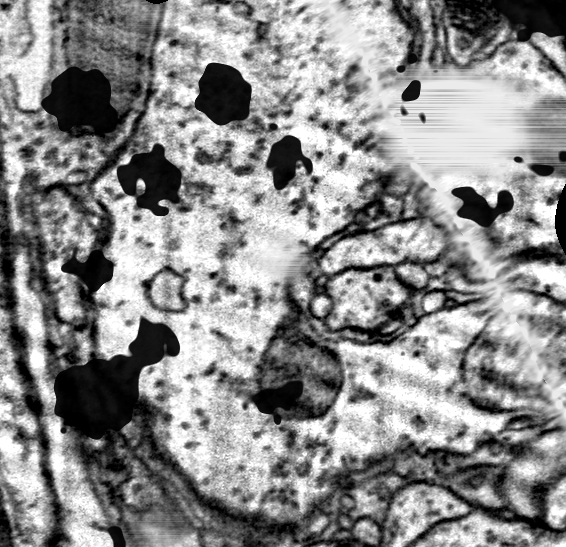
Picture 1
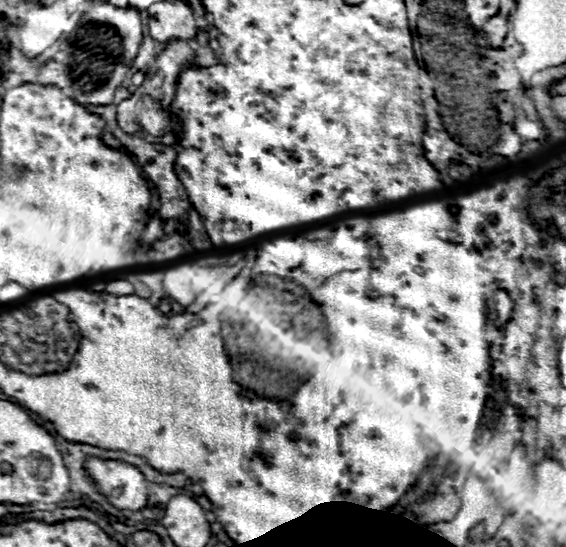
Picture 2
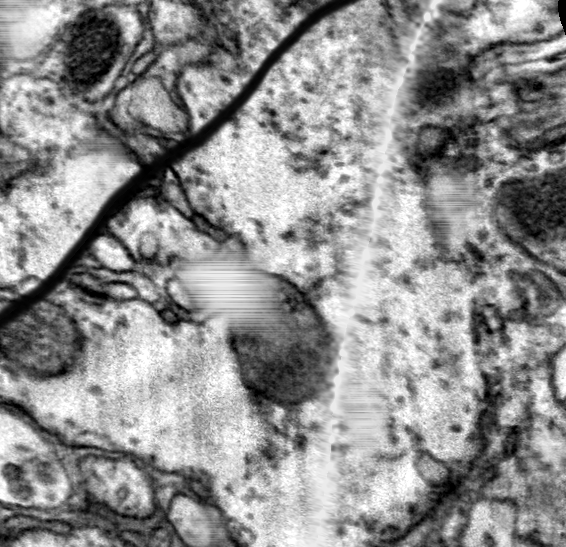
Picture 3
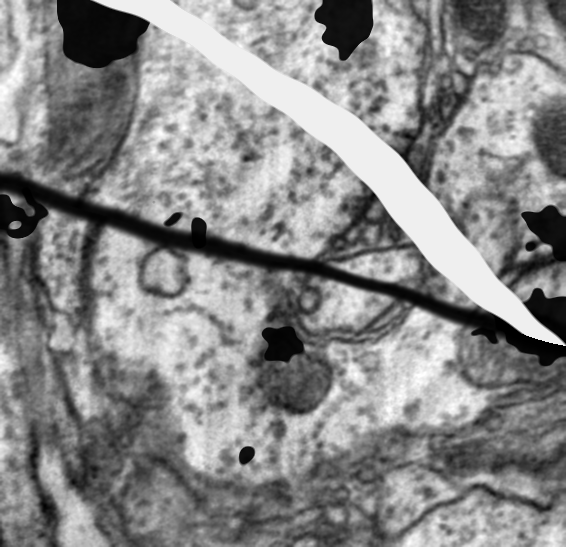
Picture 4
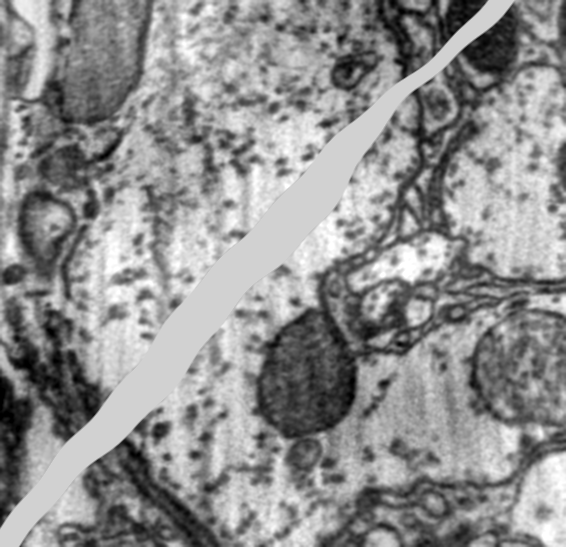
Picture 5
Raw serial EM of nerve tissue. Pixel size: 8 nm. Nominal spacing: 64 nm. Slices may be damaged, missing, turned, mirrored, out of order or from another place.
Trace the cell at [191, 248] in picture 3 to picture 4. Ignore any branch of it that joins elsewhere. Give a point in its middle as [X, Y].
[369, 271]

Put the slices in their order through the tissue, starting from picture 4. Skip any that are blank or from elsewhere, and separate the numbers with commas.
4, 1, 5, 2, 3

